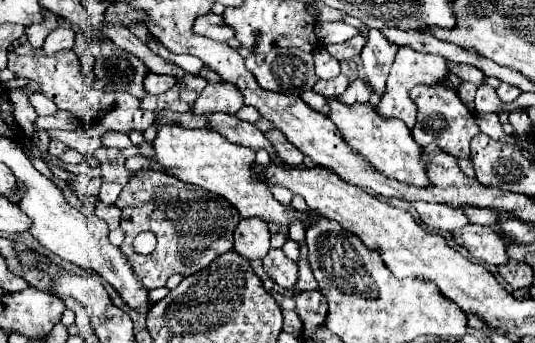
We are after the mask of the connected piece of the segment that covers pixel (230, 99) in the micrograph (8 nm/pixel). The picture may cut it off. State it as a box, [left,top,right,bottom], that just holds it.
[193,83,243,115]

